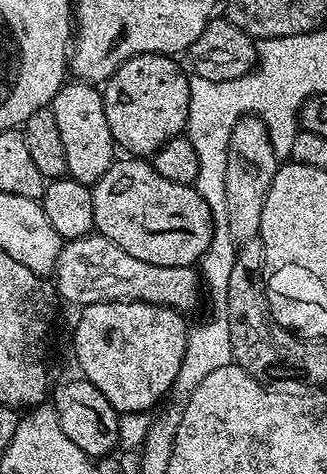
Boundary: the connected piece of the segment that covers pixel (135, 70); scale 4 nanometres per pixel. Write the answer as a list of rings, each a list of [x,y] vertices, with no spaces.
[[[139,54],[117,68],[114,75],[102,87],[105,104],[105,120],[109,120],[109,132],[116,147],[131,156],[154,156],[165,143],[180,137],[187,129],[189,116],[189,84],[191,78],[183,75],[174,57],[165,54]]]

